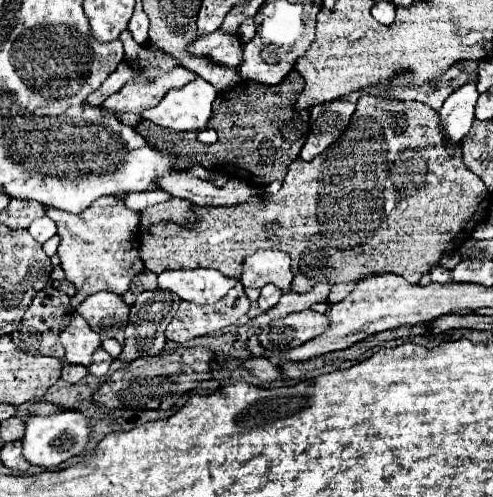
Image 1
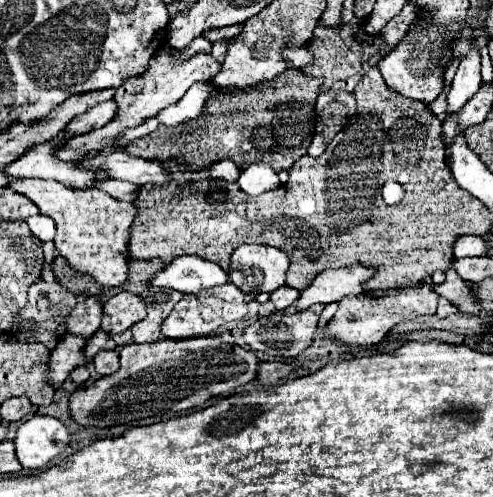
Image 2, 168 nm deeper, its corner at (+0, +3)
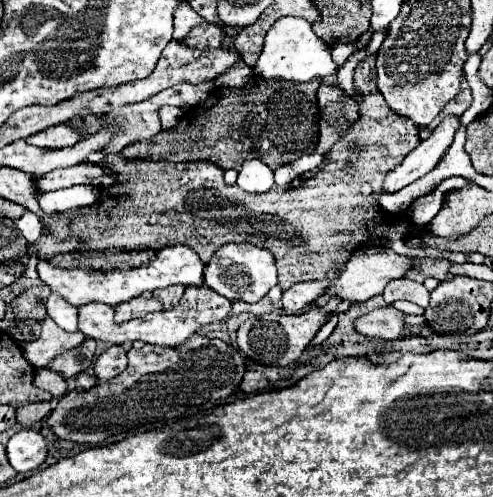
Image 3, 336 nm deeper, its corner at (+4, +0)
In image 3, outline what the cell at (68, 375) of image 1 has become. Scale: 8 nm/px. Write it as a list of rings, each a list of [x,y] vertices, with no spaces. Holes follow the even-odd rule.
[[[80,373],[80,377],[76,377],[76,389],[78,391],[88,391],[96,383],[98,383],[98,379],[94,375],[88,375],[88,373]]]

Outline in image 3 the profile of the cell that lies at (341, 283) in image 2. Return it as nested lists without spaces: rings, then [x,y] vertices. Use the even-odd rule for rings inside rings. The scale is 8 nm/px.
[[[378,249],[378,251],[356,251],[346,269],[340,275],[340,281],[334,285],[334,289],[328,291],[328,295],[338,295],[350,303],[362,303],[368,301],[374,295],[382,295],[384,287],[392,281],[392,279],[400,279],[404,277],[410,269],[414,269],[414,259],[412,257],[404,257],[404,255],[396,255],[392,249]]]

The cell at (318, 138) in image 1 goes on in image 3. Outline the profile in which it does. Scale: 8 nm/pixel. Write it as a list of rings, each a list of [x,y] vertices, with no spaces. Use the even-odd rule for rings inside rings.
[[[320,85],[318,105],[322,115],[316,153],[328,153],[358,119],[358,103],[336,85]]]

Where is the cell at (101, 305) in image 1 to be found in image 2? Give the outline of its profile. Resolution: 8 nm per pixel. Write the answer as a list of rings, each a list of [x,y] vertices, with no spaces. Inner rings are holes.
[[[120,292],[104,302],[100,330],[108,334],[118,334],[128,330],[134,322],[140,322],[144,316],[146,316],[144,300],[140,296]]]

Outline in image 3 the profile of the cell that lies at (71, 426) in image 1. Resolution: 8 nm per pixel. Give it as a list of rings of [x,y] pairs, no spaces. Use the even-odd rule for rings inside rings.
[[[20,431],[6,445],[8,461],[18,473],[38,469],[46,461],[46,441],[38,431]]]

